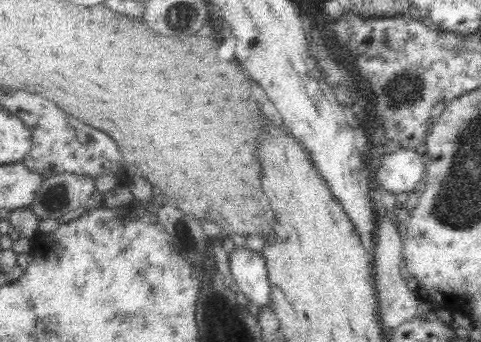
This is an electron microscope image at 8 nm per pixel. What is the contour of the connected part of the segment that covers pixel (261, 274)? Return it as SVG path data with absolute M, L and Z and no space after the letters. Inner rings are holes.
M235 246L228 255L231 284L241 291L246 301L256 307L264 307L268 302L268 273L264 257L254 250Z

